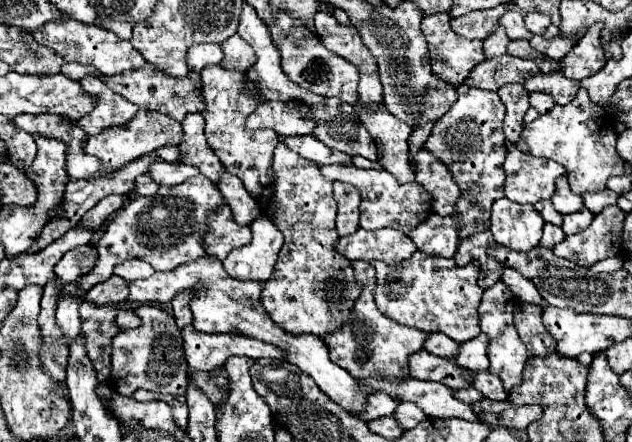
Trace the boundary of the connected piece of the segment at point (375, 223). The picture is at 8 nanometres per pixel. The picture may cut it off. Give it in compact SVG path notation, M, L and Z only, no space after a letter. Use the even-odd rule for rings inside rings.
M323 165L321 173L331 181L343 181L351 183L361 191L361 227L367 231L391 227L399 229L405 235L411 233L417 225L427 221L427 217L433 213L431 207L431 193L417 181L411 183L399 183L391 173L387 171L365 171L355 165Z

